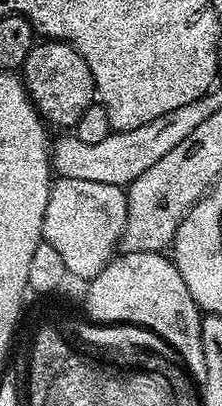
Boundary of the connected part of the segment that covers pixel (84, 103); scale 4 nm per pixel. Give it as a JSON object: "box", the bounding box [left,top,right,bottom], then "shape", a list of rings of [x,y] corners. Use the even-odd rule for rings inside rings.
{"box":[22,39,97,127],"shape":[[[44,39],[33,45],[30,55],[26,55],[22,80],[32,106],[49,126],[75,127],[78,119],[82,119],[82,111],[86,111],[86,107],[97,100],[94,75],[90,67],[86,67],[86,59],[82,59],[76,48],[65,41]]]}

